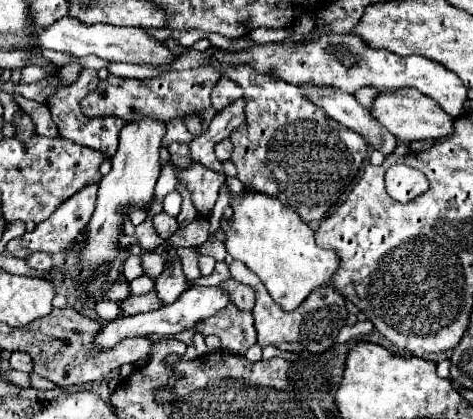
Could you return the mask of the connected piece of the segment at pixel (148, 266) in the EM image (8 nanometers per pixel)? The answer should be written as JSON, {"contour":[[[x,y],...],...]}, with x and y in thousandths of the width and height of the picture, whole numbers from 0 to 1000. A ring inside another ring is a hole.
{"contour":[[[277,585],[277,589],[268,589],[268,594],[273,594],[277,604],[285,604],[285,609],[298,613],[302,642],[315,663],[332,663],[345,649],[349,621],[332,604],[304,606],[300,604],[298,589],[290,589],[290,585]]]}

